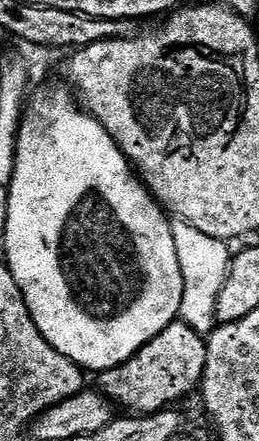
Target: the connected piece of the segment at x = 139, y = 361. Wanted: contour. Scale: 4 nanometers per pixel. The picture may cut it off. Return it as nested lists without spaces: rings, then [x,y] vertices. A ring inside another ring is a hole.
[[[176,320],[165,328],[149,344],[142,346],[125,364],[109,368],[98,375],[98,393],[116,407],[124,406],[131,416],[150,416],[160,413],[172,404],[187,398],[200,389],[205,364],[207,343],[204,335],[198,334],[189,324]]]

